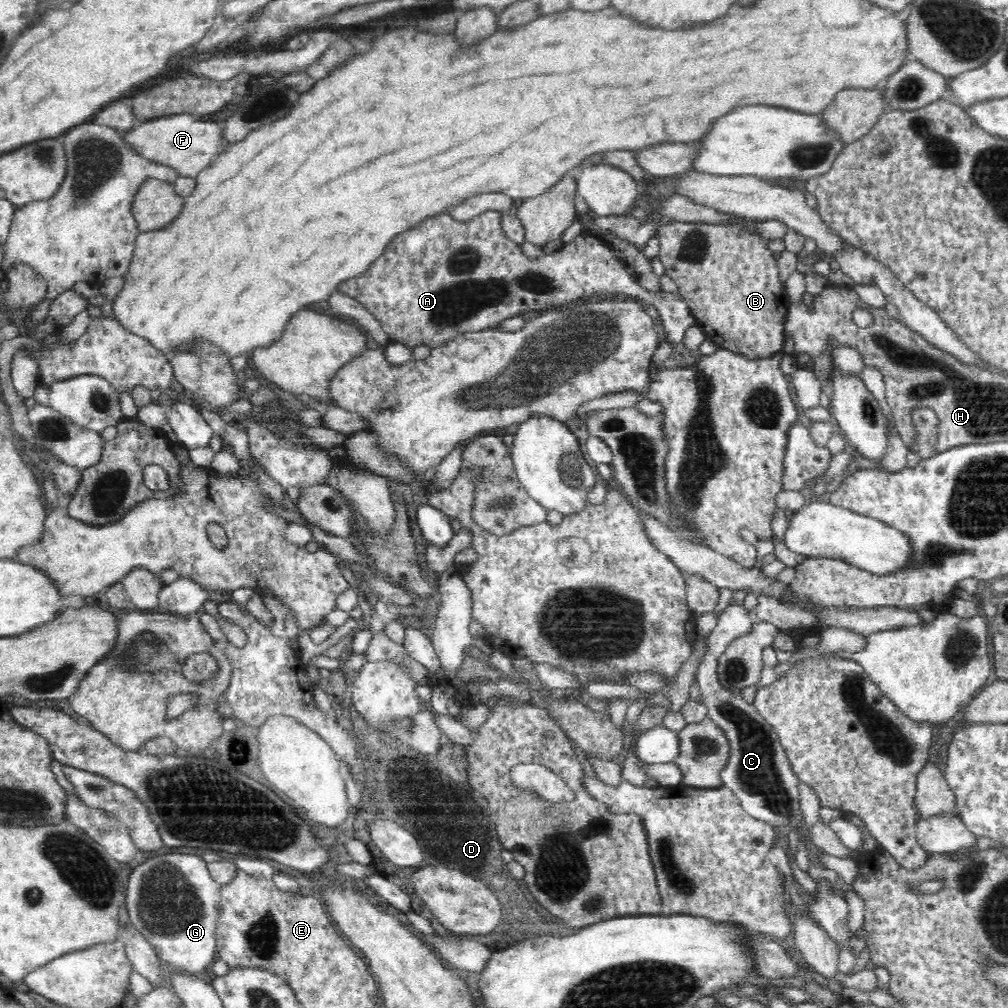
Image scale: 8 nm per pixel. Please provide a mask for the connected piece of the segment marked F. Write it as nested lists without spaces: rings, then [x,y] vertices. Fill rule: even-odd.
[[[176,114],[176,116],[158,117],[148,121],[136,123],[134,128],[122,134],[125,146],[129,146],[134,153],[145,160],[158,165],[173,168],[179,176],[196,178],[206,167],[210,166],[214,158],[222,154],[230,144],[222,136],[223,122],[204,122],[194,120],[190,114]]]

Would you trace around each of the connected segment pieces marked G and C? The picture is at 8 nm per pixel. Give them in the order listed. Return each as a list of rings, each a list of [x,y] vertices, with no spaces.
[[[164,854],[136,866],[126,882],[125,903],[129,924],[156,949],[156,954],[166,968],[182,970],[195,976],[203,976],[214,962],[218,962],[218,920],[221,916],[221,885],[214,882],[207,863],[192,854]]]
[[[728,604],[720,614],[717,625],[707,636],[707,651],[697,668],[697,683],[701,690],[701,700],[708,709],[707,716],[722,730],[730,743],[730,756],[720,774],[723,787],[728,788],[738,798],[742,809],[756,820],[792,831],[806,833],[804,816],[800,808],[801,781],[792,771],[792,763],[784,751],[782,743],[772,725],[758,712],[758,709],[742,699],[740,694],[730,692],[718,680],[718,659],[724,654],[730,642],[740,635],[749,633],[754,623],[753,615],[743,604]]]

